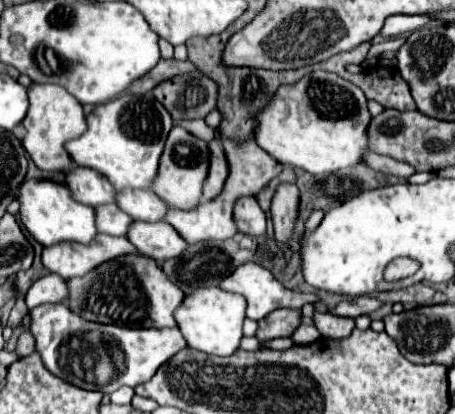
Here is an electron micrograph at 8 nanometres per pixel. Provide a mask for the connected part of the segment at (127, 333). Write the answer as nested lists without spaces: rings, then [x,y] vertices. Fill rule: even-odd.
[[[42,304],[34,310],[30,310],[30,332],[36,338],[36,352],[40,354],[44,366],[64,382],[70,382],[84,390],[100,390],[104,394],[118,390],[120,386],[136,388],[138,384],[148,382],[156,370],[170,360],[174,354],[178,354],[182,348],[186,348],[186,340],[178,328],[146,328],[146,330],[134,330],[134,328],[120,328],[112,324],[100,324],[100,322],[88,322],[80,316],[76,316],[66,304]],[[78,332],[102,332],[102,354],[100,358],[88,360],[70,360],[70,338]]]

